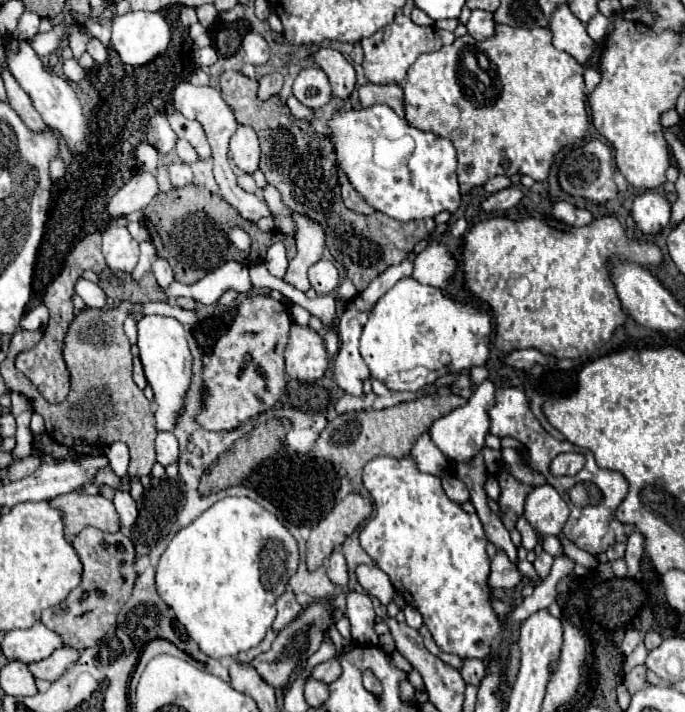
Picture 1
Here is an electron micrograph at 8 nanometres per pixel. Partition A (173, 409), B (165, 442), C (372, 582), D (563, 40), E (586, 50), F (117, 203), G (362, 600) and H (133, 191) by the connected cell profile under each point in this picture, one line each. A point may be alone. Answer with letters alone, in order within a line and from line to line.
A
B
C
D E
F H
G

